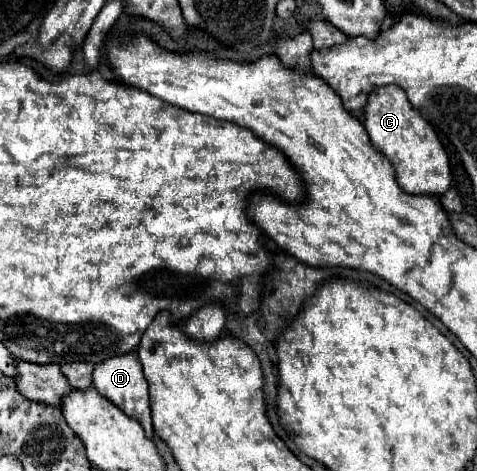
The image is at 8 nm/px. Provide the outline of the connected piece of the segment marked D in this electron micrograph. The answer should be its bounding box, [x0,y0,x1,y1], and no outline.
[93,354,153,436]

